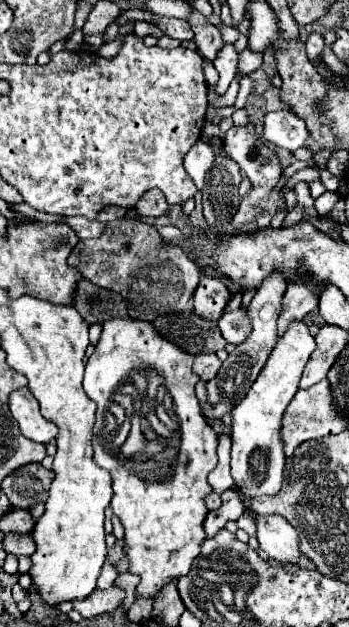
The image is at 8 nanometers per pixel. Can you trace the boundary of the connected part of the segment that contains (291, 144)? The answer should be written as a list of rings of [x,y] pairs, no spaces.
[[[278,110],[278,112],[268,112],[264,118],[266,126],[262,132],[262,138],[274,146],[286,148],[290,152],[298,150],[304,146],[308,130],[298,116],[294,116],[290,110]]]

